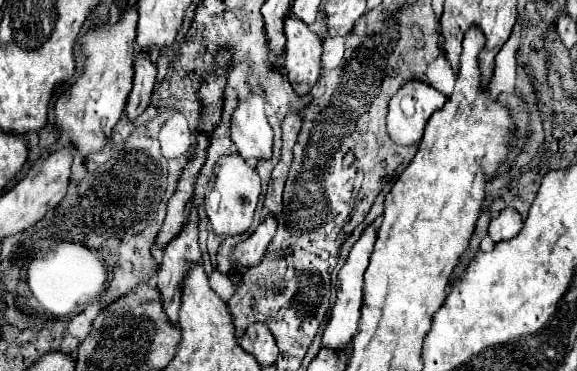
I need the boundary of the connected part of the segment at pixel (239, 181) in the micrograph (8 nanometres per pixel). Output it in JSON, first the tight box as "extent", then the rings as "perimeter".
{"extent":[204,153,260,237],"perimeter":[[[238,153],[220,157],[218,163],[214,165],[210,187],[204,195],[204,209],[206,209],[208,221],[212,225],[212,231],[220,237],[242,235],[254,219],[258,195],[260,195],[260,177],[258,177],[256,169],[250,167]]]}

